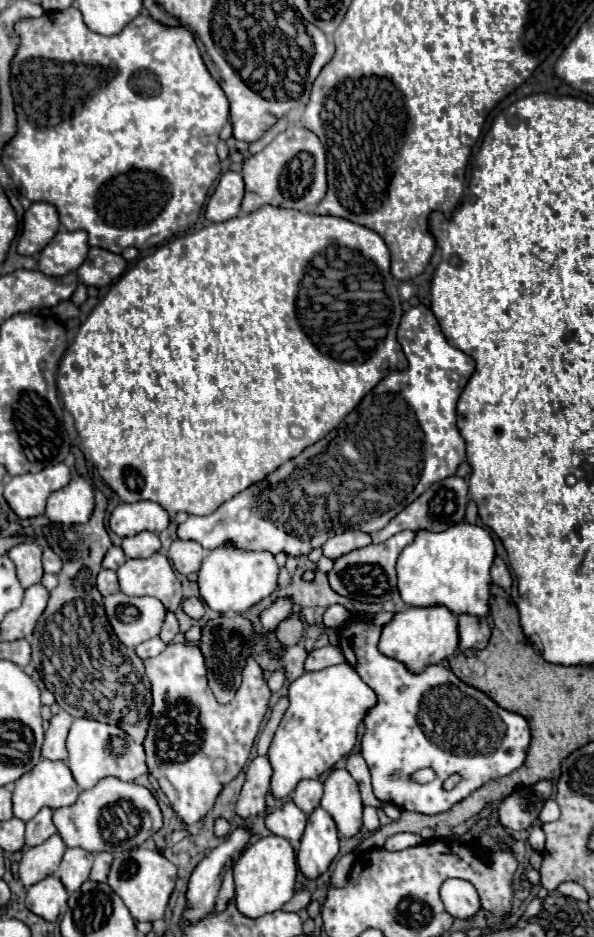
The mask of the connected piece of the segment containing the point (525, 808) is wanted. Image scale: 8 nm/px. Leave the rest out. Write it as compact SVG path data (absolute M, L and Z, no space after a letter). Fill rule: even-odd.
M540 780L530 788L520 788L512 792L498 806L500 824L508 830L530 828L550 796L552 796L552 784L548 780Z

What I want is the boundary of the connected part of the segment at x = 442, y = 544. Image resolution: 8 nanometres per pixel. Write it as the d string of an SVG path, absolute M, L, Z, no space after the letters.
M468 520L456 522L442 532L416 530L412 544L408 544L396 564L398 572L398 592L408 606L434 606L444 604L454 614L488 614L488 588L490 588L490 566L494 560L494 540L490 532L478 524L470 524Z

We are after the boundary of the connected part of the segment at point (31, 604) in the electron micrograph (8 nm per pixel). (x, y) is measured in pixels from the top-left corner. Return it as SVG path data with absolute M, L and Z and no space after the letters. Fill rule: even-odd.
M32 584L30 588L26 588L22 606L8 612L2 622L2 640L20 640L32 636L46 602L48 590L42 584Z

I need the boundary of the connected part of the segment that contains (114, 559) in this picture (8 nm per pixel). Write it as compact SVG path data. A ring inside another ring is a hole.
M112 546L104 556L104 568L110 568L110 570L118 570L124 562L126 562L126 554L122 552L120 546Z

